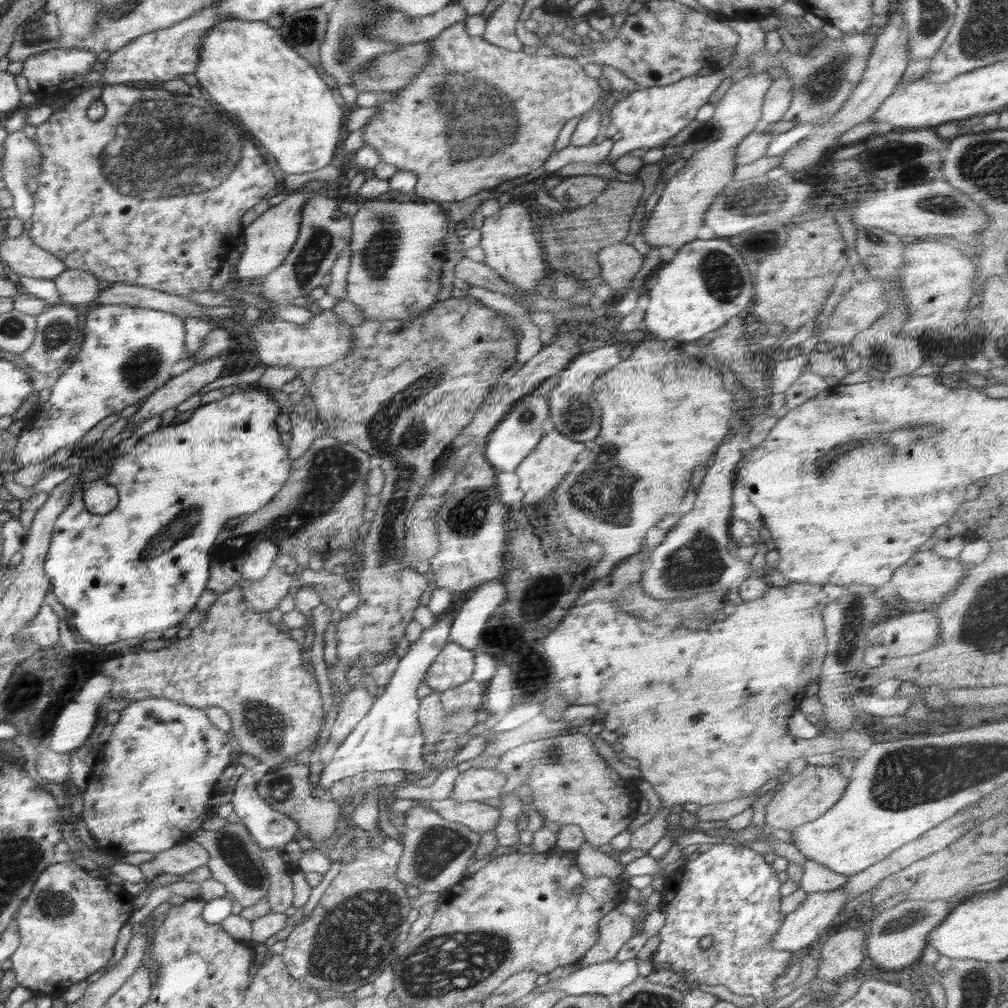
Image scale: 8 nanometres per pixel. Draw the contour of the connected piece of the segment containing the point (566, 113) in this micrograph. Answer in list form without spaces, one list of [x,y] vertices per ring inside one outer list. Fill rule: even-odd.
[[[465,21],[456,22],[452,26],[448,26],[438,36],[430,40],[432,45],[431,60],[424,65],[424,69],[411,80],[410,84],[404,89],[394,91],[398,97],[394,102],[380,103],[380,114],[376,114],[366,122],[367,128],[364,132],[364,143],[374,147],[380,154],[380,160],[385,163],[398,167],[398,170],[412,171],[418,175],[415,192],[418,196],[424,199],[424,202],[444,203],[463,201],[468,196],[475,195],[481,190],[494,189],[502,182],[526,176],[532,170],[536,170],[542,166],[548,156],[554,150],[554,144],[558,139],[560,131],[570,118],[576,118],[580,114],[584,115],[592,109],[597,98],[602,94],[598,79],[590,78],[584,71],[583,64],[579,64],[574,57],[564,55],[547,55],[544,53],[536,53],[527,49],[514,52],[504,47],[490,44],[480,36],[470,36],[466,32]]]

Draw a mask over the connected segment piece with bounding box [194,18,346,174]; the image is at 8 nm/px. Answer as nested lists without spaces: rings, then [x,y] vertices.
[[[230,18],[218,22],[202,38],[198,57],[200,63],[194,74],[200,88],[208,92],[213,104],[234,112],[248,126],[252,136],[276,158],[284,174],[314,172],[332,163],[342,128],[346,126],[341,102],[313,65],[282,40],[279,29],[268,26],[266,21]]]

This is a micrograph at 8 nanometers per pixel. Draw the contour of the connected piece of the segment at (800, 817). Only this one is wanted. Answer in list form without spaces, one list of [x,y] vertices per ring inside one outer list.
[[[806,765],[802,773],[790,777],[776,788],[774,796],[766,806],[765,822],[768,829],[782,828],[791,831],[820,818],[840,800],[848,784],[850,784],[850,777],[840,773],[840,769],[834,765]]]

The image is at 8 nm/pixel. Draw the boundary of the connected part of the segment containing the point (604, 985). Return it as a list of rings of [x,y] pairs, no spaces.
[[[634,957],[624,962],[614,958],[602,960],[598,963],[588,964],[574,971],[568,976],[560,976],[555,981],[542,986],[536,986],[532,991],[566,991],[566,996],[575,995],[600,995],[608,996],[620,992],[638,976],[637,958]]]

